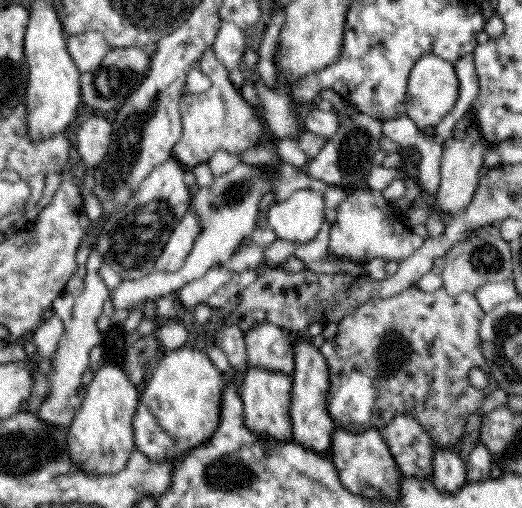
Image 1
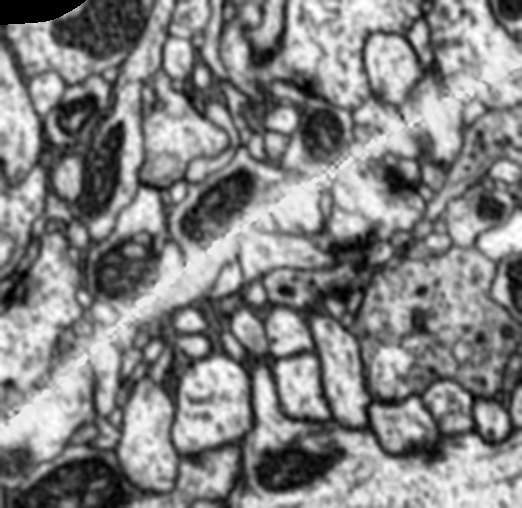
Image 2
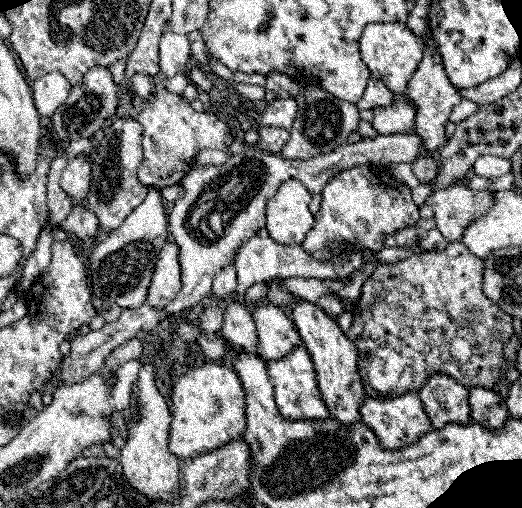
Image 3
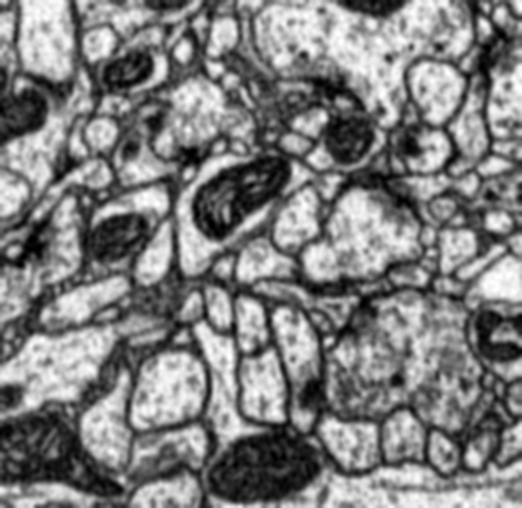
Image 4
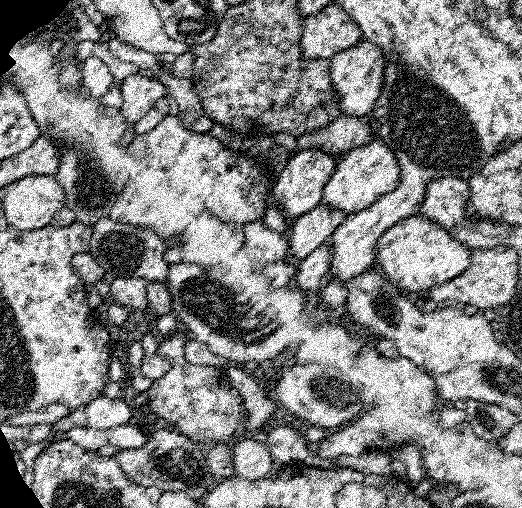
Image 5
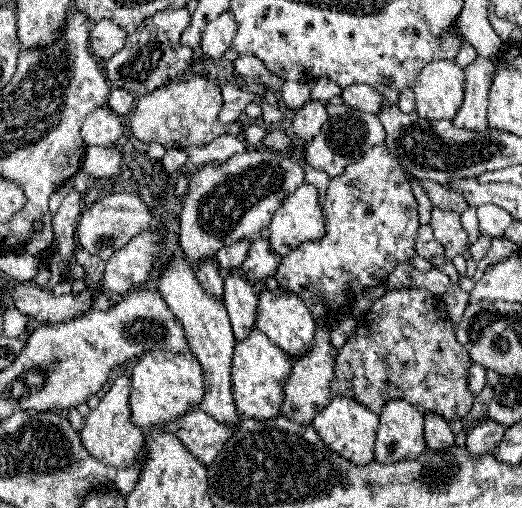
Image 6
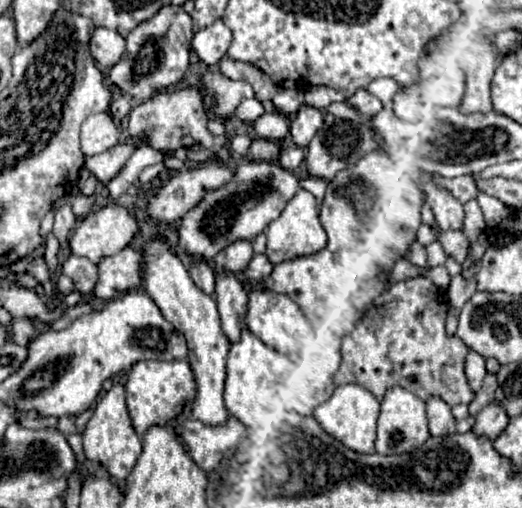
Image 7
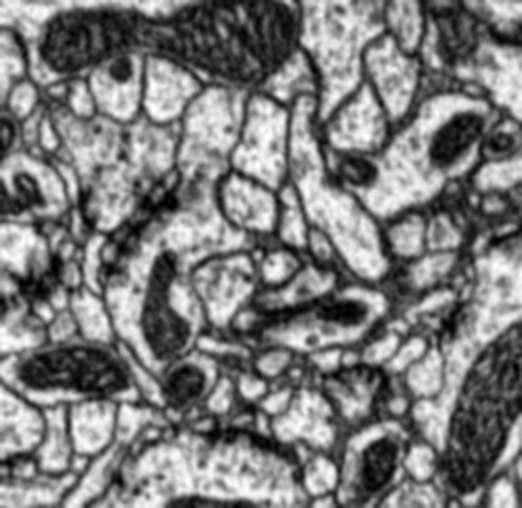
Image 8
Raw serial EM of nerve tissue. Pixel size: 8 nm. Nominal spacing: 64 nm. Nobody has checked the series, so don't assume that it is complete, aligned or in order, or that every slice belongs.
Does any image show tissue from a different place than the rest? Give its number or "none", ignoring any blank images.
none

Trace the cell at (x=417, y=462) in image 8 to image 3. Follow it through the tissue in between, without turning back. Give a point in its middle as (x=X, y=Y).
(x=50, y=90)

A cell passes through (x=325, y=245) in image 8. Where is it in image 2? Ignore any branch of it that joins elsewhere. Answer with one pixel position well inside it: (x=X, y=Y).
(x=244, y=325)

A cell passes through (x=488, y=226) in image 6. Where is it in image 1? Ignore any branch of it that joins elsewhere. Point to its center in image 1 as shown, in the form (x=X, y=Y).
(x=512, y=229)

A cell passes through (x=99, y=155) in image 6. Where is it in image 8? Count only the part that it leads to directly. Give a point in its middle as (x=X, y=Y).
(x=413, y=348)

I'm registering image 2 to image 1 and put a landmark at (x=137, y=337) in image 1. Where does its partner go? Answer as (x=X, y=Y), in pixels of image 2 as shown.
(x=163, y=354)

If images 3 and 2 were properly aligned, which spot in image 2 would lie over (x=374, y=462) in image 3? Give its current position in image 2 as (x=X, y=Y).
(x=372, y=461)

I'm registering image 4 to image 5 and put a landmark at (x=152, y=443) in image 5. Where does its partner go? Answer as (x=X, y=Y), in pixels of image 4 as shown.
(x=171, y=57)

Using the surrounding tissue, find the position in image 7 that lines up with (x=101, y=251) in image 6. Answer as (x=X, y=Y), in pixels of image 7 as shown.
(x=97, y=259)

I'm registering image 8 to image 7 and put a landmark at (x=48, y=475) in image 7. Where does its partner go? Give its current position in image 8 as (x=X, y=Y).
(x=458, y=30)

